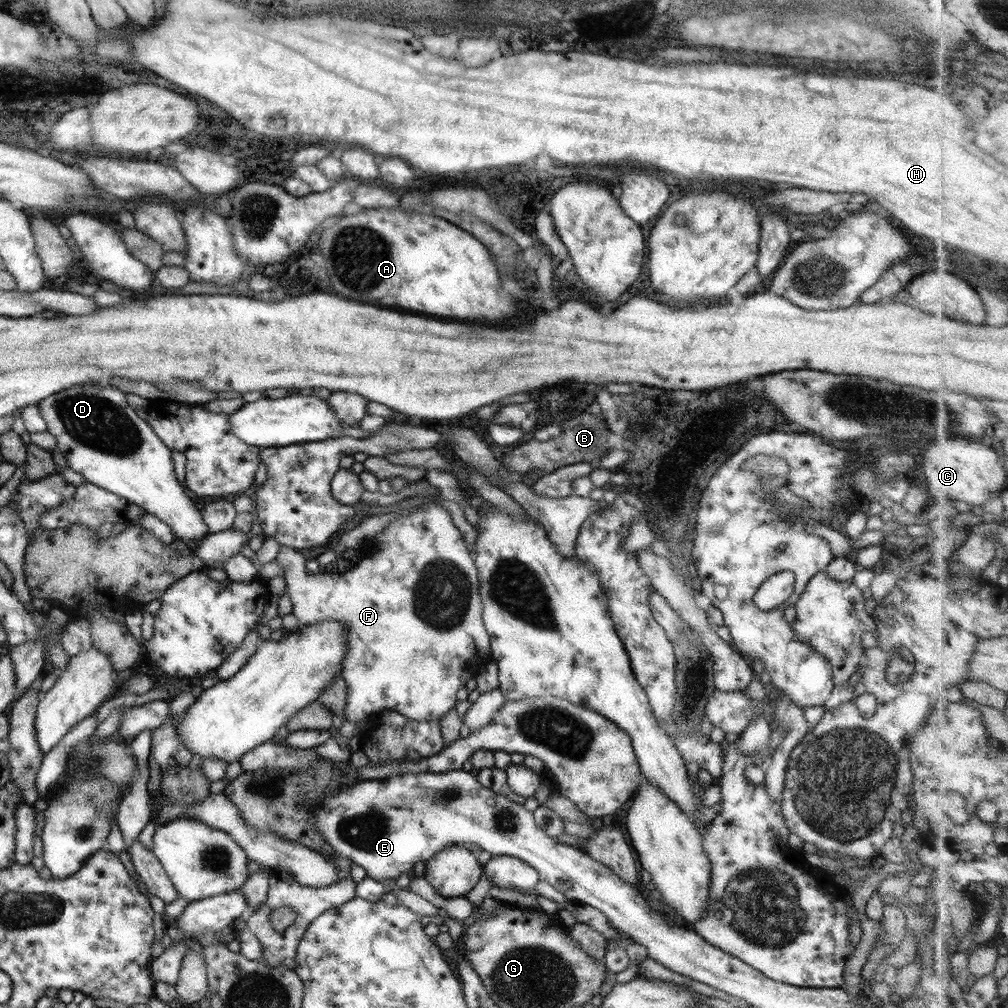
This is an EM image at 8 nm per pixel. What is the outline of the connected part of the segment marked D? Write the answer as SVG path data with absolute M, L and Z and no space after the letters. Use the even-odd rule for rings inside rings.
M94 384L74 385L48 396L43 401L38 401L36 405L48 424L47 431L56 438L57 448L66 458L68 466L74 472L82 474L86 483L117 494L129 500L131 505L138 505L146 512L154 514L170 526L176 539L186 543L200 544L204 537L210 534L207 524L204 524L196 498L180 485L174 474L172 451L161 442L158 435L154 433L154 429L144 419L138 417L136 411L128 405L126 393L111 385L103 387Z

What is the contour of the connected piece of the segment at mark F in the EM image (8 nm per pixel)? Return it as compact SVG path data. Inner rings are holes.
M424 504L409 509L407 513L402 514L397 519L391 521L383 531L379 532L369 540L369 548L363 551L362 556L356 563L354 570L346 569L346 572L325 573L320 568L319 573L306 573L307 558L298 551L297 548L281 546L275 560L284 568L284 580L287 584L287 592L292 605L294 605L292 615L299 621L301 626L308 624L317 624L324 620L335 620L341 624L347 624L347 644L345 660L341 672L342 679L346 681L346 708L345 720L353 722L360 729L368 716L379 717L384 710L393 710L404 715L409 720L423 722L424 720L441 720L456 705L456 692L466 686L470 678L476 678L481 667L492 660L490 636L486 633L485 625L482 621L483 607L481 595L479 594L479 574L475 566L473 555L466 547L466 542L462 537L460 530L456 528L452 515L440 504Z

